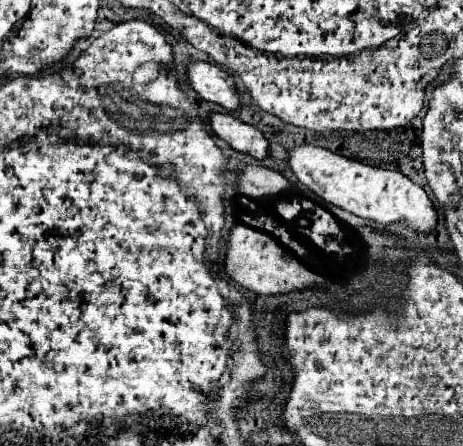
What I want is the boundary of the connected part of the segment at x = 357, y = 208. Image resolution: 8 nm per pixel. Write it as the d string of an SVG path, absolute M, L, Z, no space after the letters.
M301 144L301 146L289 148L287 154L289 154L287 164L303 186L307 186L319 198L323 198L355 216L375 220L385 226L401 220L401 222L407 222L413 230L419 230L421 234L431 232L437 224L435 208L433 208L431 200L427 198L425 190L421 186L413 184L401 172L367 166L363 162L339 156L327 148L311 146L311 144Z

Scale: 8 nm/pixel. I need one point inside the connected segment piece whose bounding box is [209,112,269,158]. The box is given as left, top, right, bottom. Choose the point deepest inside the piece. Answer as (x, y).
(243, 137)

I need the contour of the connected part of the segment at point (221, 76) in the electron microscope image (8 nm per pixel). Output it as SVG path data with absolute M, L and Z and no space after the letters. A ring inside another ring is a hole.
M191 60L187 64L187 80L191 88L207 102L221 104L223 108L237 110L239 96L235 90L233 76L217 64L209 64L203 60Z

